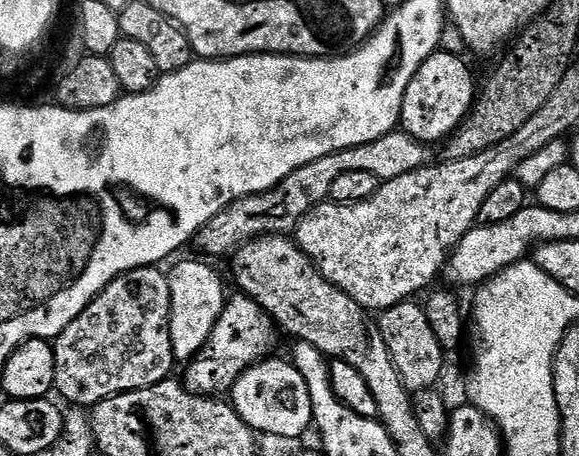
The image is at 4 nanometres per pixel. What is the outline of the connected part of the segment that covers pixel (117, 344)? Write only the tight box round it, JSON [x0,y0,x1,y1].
[52,266,176,409]

